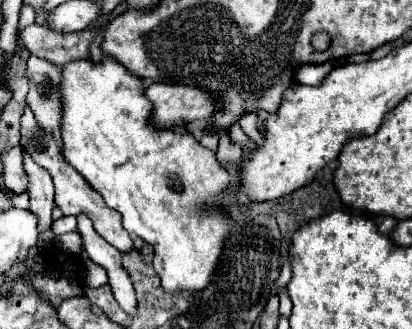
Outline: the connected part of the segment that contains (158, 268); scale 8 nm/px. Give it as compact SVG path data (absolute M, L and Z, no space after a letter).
M103 58L101 64L93 64L91 60L79 60L79 62L71 62L63 68L63 82L61 82L61 94L63 94L63 124L61 124L61 138L63 138L63 158L79 172L83 174L83 178L103 196L105 204L117 212L121 212L123 216L123 228L131 234L131 236L139 236L143 242L153 246L153 268L161 278L161 286L165 288L165 292L169 294L183 294L183 292L201 292L203 288L207 288L207 284L211 284L211 276L215 274L215 268L219 266L219 254L223 252L223 240L227 240L227 232L231 232L231 224L235 222L229 216L229 208L219 204L219 198L223 196L223 192L227 190L227 186L231 184L231 176L229 172L217 162L215 154L207 148L203 148L185 128L173 128L173 130L165 130L165 132L155 132L149 128L147 120L151 114L151 102L143 96L143 86L141 80L131 76L119 62L115 62L113 58Z

